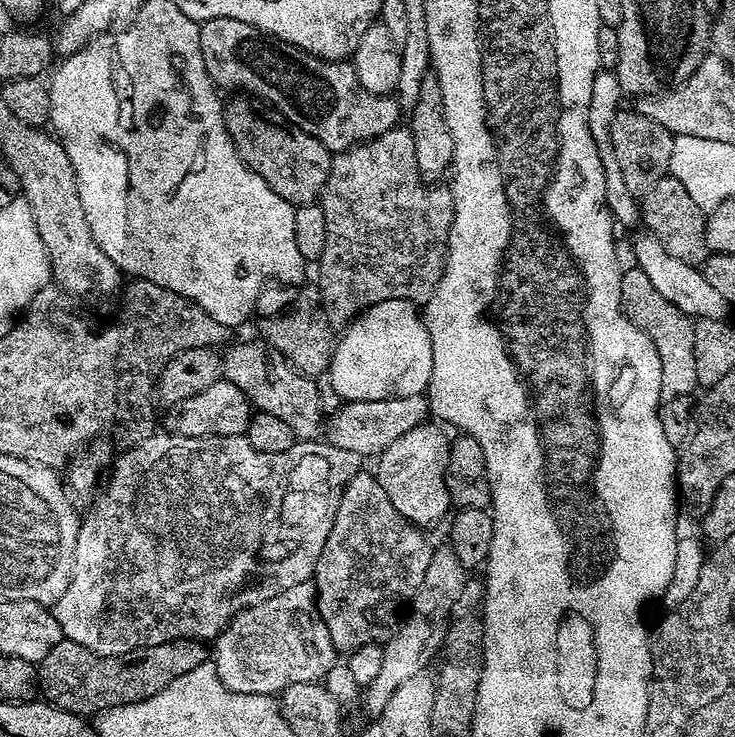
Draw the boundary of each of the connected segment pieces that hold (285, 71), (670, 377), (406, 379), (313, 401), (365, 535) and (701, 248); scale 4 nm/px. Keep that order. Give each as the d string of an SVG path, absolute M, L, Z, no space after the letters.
M210 18L209 20L203 21L200 24L200 49L202 50L202 58L204 59L208 76L212 79L212 83L216 85L217 89L236 88L232 90L239 90L241 93L264 101L265 104L275 108L277 112L282 113L287 123L298 126L302 130L306 130L306 134L318 138L318 142L322 142L322 146L326 146L329 152L333 154L344 152L348 148L353 148L356 144L365 144L367 140L378 138L401 123L400 115L402 115L402 109L398 101L396 101L395 95L375 96L374 94L370 94L370 90L366 90L366 86L362 86L362 82L358 82L358 74L354 70L352 63L348 60L323 60L320 56L310 54L290 42L282 42L277 36L268 36L262 30L258 30L246 22L238 22L238 18Z
M634 267L622 272L622 304L624 313L654 342L658 358L662 362L661 401L673 400L679 396L692 396L698 388L698 369L694 366L694 323L678 306L666 302L653 283L640 268Z
M390 298L367 308L339 333L332 350L332 391L344 402L384 400L388 396L418 396L427 393L433 366L434 350L430 346L430 334L424 325L421 309L411 300Z
M248 340L245 344L235 344L227 349L228 353L223 353L223 379L234 382L234 386L238 386L242 394L246 394L255 411L282 418L282 422L286 422L286 426L294 430L297 441L319 441L326 428L326 401L320 397L319 383L300 372L295 372L284 361L282 354L272 352L270 355L269 349L263 343L255 344L254 341Z
M361 470L357 472L355 478L344 487L344 493L338 502L334 526L330 530L330 538L326 538L326 546L322 546L322 554L316 563L316 574L314 577L318 616L324 628L330 630L330 638L334 642L337 653L347 654L367 644L387 642L389 638L392 637L393 632L395 632L398 627L396 615L399 614L400 607L402 607L403 604L405 607L405 605L411 601L412 597L415 596L417 590L419 590L422 582L426 578L426 566L430 566L433 545L431 543L428 544L427 538L424 537L424 532L425 529L423 527L410 523L406 518L402 518L402 514L398 514L398 510L394 510L394 502L390 502L390 498L386 498L386 490L382 490L382 486L376 481L375 475L373 475L371 471Z
M672 175L664 176L654 182L654 186L650 186L650 190L640 200L640 215L643 227L648 227L645 229L650 235L658 238L666 254L697 266L703 265L708 259L710 253L706 246L706 214L694 206L694 198L686 194L686 186L682 186L682 182L678 182Z

